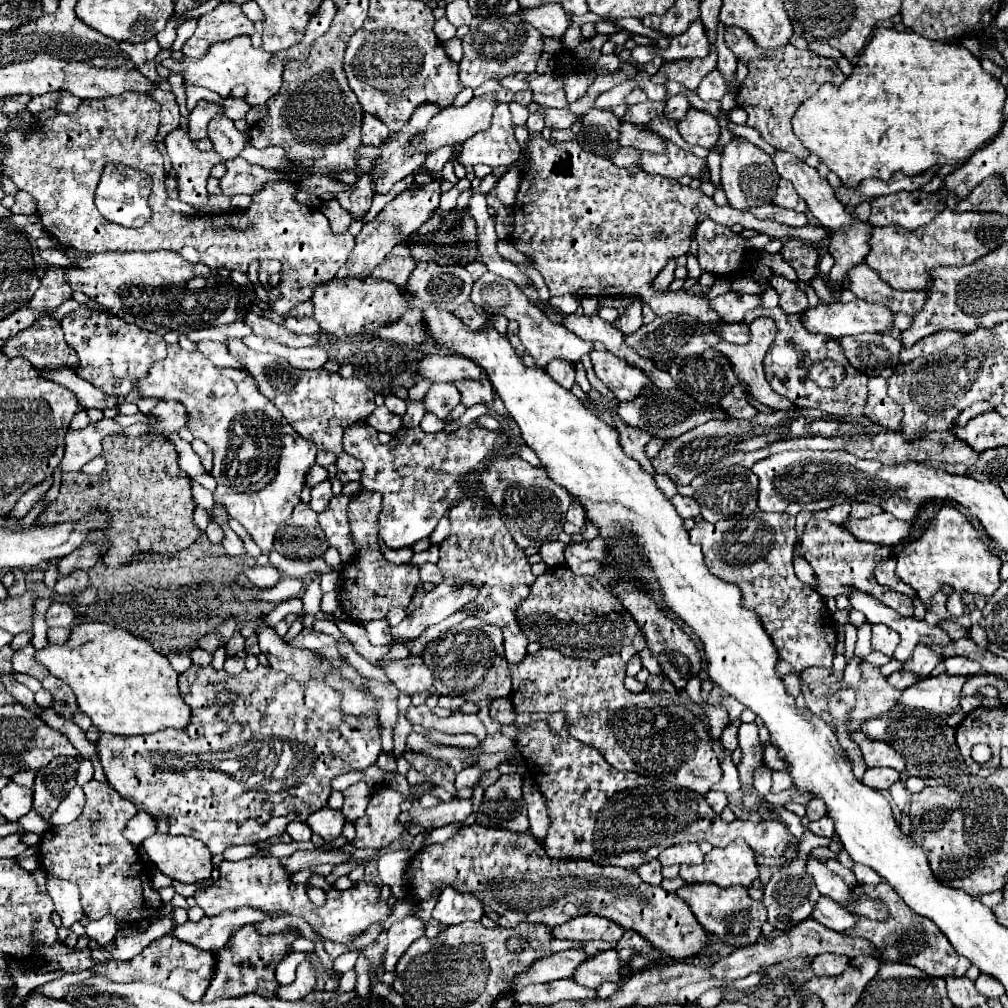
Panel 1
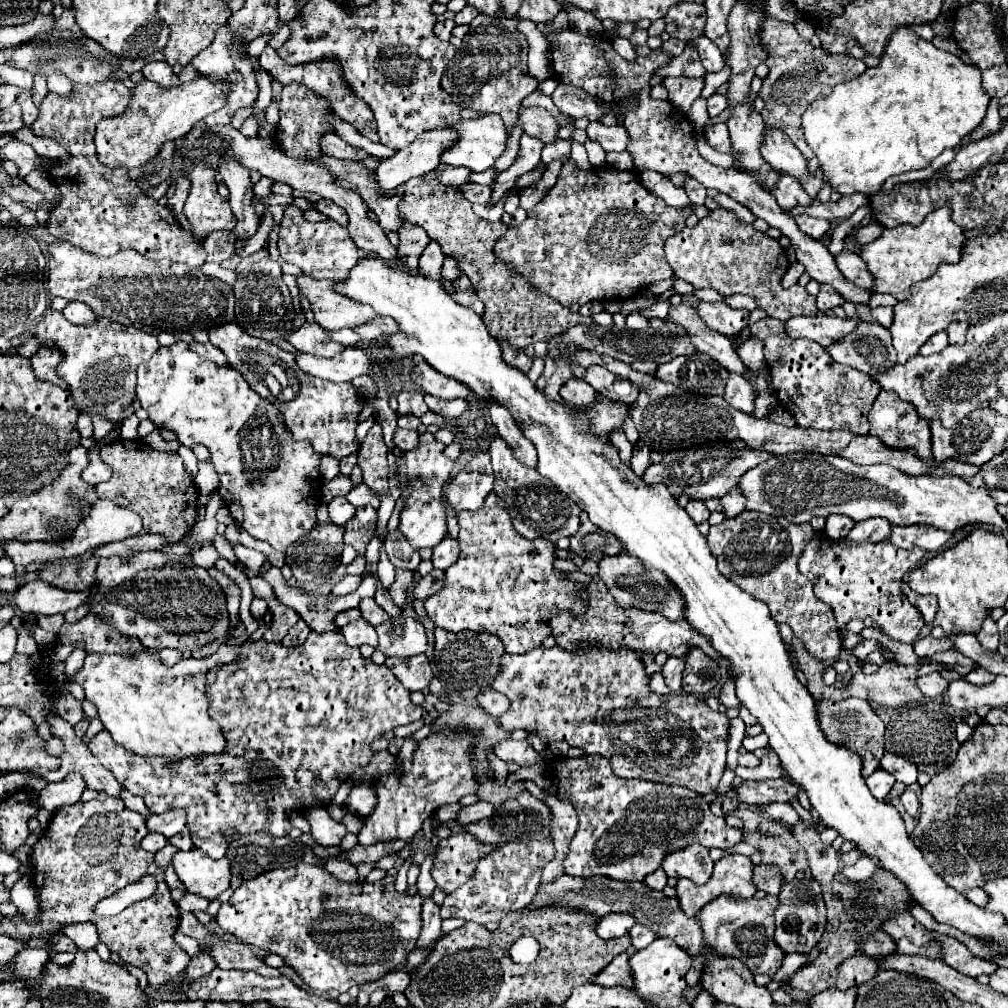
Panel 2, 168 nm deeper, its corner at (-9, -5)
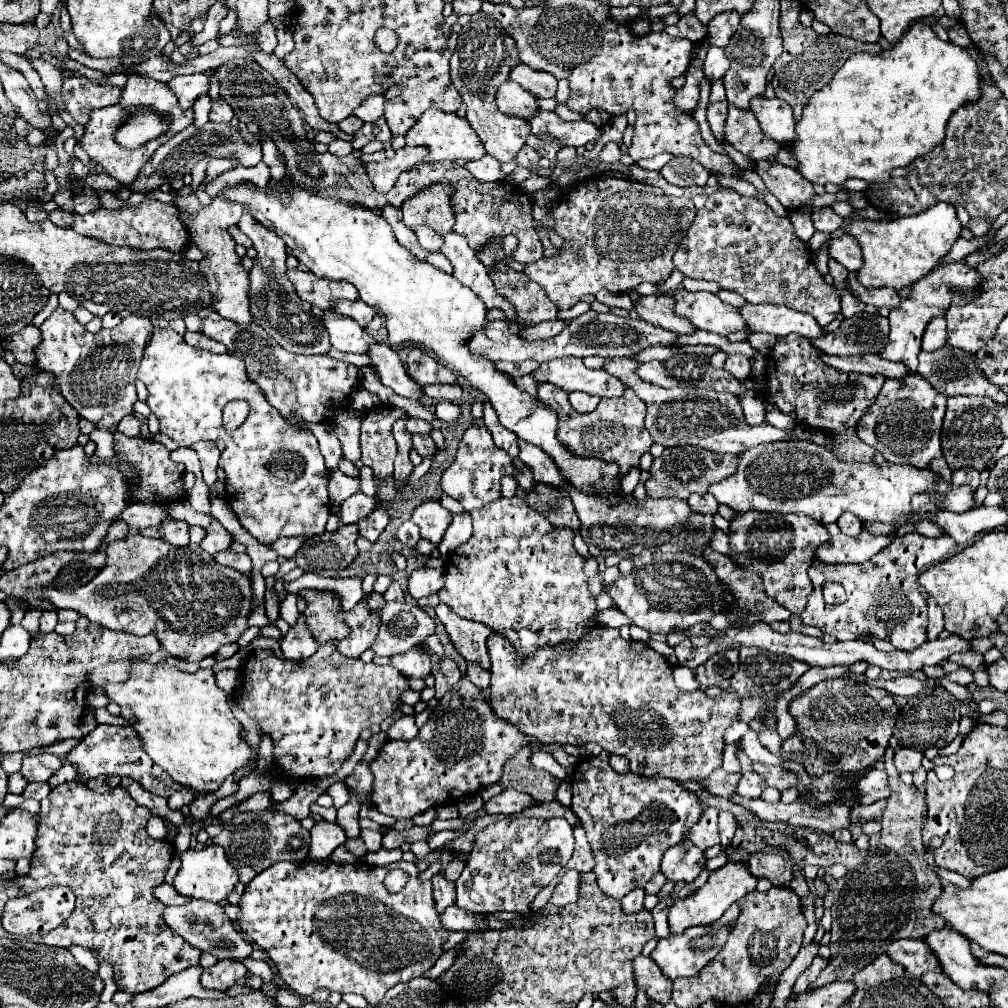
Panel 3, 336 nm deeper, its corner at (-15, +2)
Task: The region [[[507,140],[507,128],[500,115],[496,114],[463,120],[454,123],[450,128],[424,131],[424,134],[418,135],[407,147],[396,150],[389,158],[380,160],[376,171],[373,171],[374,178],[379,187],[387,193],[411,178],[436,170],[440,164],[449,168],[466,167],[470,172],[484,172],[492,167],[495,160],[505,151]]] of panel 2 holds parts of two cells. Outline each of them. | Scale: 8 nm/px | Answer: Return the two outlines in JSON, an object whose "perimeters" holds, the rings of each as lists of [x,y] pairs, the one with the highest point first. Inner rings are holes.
{"perimeters":[[[[488,115],[475,119],[463,120],[452,125],[452,131],[457,133],[457,140],[440,157],[440,164],[449,168],[466,167],[470,172],[484,172],[502,155],[508,140],[507,128],[500,115]]],[[[452,128],[434,129],[424,131],[424,134],[418,135],[414,139],[413,143],[410,143],[403,149],[396,150],[393,156],[380,160],[380,163],[374,172],[374,178],[377,180],[377,184],[384,192],[395,189],[396,186],[401,186],[411,178],[423,176],[425,173],[436,170],[440,166],[440,157],[446,150],[449,150],[457,140],[457,133],[452,131]]]]}

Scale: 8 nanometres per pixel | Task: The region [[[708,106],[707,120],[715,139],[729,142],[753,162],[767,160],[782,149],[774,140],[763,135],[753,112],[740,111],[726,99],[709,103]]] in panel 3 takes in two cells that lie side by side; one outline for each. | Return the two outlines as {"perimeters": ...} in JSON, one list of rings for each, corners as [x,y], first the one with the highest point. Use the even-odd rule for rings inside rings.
{"perimeters":[[[[726,99],[717,102],[709,103],[709,107],[706,108],[708,124],[712,130],[713,136],[719,142],[725,142],[725,137],[723,137],[723,129],[725,120],[728,113],[728,101]]],[[[728,103],[723,137],[726,142],[755,163],[769,159],[782,149],[779,144],[774,143],[774,140],[763,135],[753,112],[740,111],[731,103]]]]}

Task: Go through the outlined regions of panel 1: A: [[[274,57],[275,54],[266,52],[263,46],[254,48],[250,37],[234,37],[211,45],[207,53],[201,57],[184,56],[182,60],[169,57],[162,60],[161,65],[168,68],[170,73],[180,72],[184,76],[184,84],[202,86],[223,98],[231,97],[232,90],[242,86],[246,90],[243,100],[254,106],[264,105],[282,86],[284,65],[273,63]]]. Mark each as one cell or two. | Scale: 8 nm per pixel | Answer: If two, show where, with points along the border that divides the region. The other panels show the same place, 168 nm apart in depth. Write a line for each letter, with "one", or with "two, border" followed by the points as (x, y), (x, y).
A: one

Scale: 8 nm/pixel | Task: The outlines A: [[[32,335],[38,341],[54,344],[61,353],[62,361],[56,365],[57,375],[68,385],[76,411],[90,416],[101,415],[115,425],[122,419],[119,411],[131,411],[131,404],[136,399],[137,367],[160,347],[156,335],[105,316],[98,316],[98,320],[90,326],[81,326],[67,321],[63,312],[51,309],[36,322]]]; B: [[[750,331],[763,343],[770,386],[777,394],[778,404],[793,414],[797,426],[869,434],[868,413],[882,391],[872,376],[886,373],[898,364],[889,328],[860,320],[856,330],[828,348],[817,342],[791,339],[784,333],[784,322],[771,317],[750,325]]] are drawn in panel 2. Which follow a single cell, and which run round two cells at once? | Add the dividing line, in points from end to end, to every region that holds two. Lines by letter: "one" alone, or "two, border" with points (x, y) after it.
A: one
B: two, border (826, 348), (826, 352), (836, 362), (872, 375)

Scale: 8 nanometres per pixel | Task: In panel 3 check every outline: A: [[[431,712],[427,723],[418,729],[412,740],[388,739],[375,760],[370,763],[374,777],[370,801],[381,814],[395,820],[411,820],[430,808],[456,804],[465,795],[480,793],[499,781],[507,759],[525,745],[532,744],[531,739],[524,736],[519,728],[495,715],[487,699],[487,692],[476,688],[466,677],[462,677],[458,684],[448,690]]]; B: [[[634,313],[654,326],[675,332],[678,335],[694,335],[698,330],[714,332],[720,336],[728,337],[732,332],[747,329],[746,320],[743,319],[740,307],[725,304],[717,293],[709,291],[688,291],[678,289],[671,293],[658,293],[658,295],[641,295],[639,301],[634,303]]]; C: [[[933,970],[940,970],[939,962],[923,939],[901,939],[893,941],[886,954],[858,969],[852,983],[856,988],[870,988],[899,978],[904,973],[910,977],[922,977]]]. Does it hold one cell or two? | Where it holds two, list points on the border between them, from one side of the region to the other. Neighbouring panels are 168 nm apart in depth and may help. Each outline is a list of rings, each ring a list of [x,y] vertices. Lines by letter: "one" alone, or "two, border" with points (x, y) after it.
A: one
B: two, border (673, 293), (675, 301), (673, 309), (680, 315), (684, 315), (698, 329)
C: two, border (887, 953), (896, 963), (905, 972)

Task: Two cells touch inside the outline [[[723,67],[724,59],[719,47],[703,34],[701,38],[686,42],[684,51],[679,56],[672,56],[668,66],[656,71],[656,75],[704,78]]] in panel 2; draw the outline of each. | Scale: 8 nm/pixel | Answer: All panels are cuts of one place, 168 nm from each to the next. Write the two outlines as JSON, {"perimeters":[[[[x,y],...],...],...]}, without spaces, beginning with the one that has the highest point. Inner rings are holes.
{"perimeters":[[[[704,34],[701,38],[696,39],[696,51],[698,51],[701,65],[706,69],[706,74],[717,73],[723,69],[724,59],[722,52]]],[[[696,40],[686,42],[684,51],[679,56],[672,56],[668,66],[656,71],[656,75],[690,78],[706,77],[706,69],[701,65],[698,51],[696,51]]]]}

